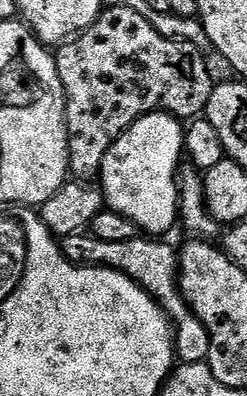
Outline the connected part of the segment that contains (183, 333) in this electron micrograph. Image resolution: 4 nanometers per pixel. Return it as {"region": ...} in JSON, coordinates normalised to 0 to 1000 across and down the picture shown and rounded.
{"region":[[[352,586],[304,588],[243,609],[243,631],[304,669],[381,669],[429,679],[470,679],[502,689],[551,720],[595,735],[648,778],[688,793],[704,813],[704,859],[713,899],[745,917],[826,917],[850,886],[850,846],[745,760],[721,717],[721,639],[676,619],[676,606],[619,604],[599,593],[559,593],[502,614],[429,614],[429,604],[397,604]]]}

